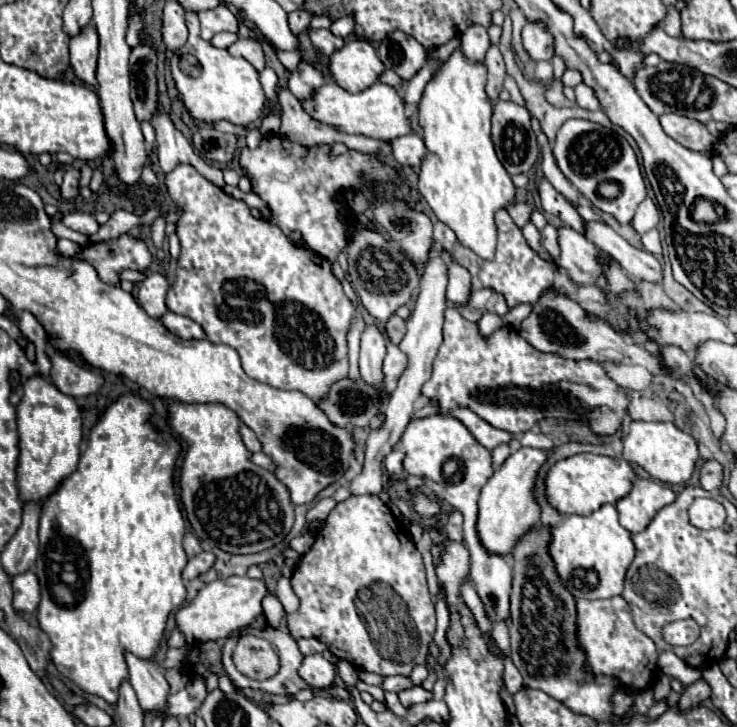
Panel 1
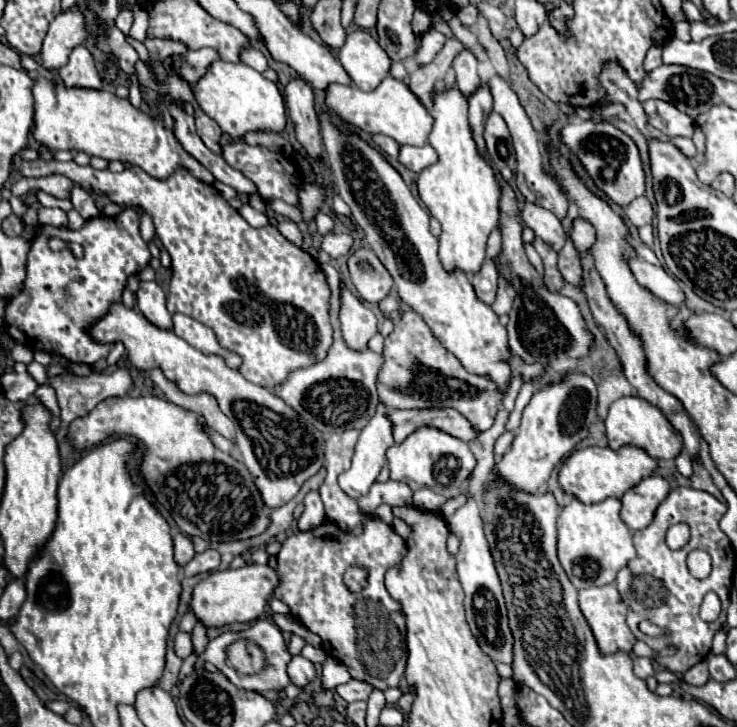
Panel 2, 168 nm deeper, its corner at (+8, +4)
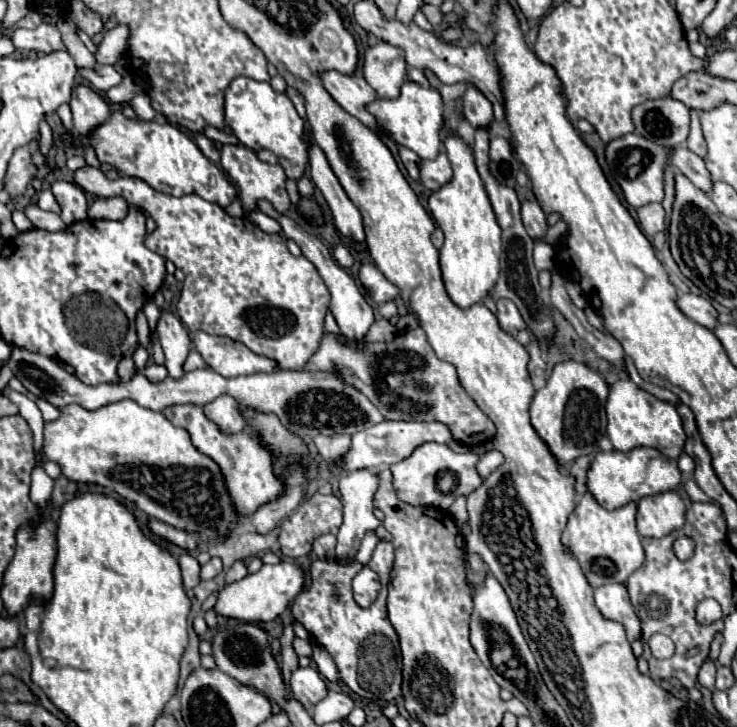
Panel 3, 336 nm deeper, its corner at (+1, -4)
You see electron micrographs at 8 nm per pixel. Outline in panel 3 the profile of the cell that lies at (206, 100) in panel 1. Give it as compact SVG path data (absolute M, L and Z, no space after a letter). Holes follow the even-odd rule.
M239 76L235 78L227 90L225 90L225 124L233 130L233 134L237 136L237 140L241 144L245 144L247 148L259 152L261 148L269 148L271 152L277 154L285 174L289 180L299 180L303 174L305 174L305 166L307 166L307 146L303 142L303 128L305 128L305 122L299 118L299 114L295 112L295 106L293 102L285 96L285 94L279 94L271 88L269 82L257 82L253 78L247 78L247 76Z

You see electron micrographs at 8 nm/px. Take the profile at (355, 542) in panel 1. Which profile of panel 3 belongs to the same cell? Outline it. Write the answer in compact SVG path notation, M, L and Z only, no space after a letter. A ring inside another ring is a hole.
M381 540L367 562L371 570L375 570L381 578L381 592L377 600L367 608L359 608L351 596L351 580L363 568L357 560L349 564L327 562L327 560L311 560L309 564L309 586L305 586L293 600L291 614L297 622L301 622L315 640L333 656L341 680L359 696L369 700L395 700L401 696L401 674L403 674L403 656L399 650L399 636L391 622L387 622L387 582L391 574L391 566L395 562L395 548L391 542Z

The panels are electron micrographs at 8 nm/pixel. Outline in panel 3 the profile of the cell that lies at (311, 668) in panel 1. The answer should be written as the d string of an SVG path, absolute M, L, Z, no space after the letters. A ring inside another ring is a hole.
M297 668L291 676L291 688L295 698L305 710L311 710L319 700L327 696L327 686L315 668Z

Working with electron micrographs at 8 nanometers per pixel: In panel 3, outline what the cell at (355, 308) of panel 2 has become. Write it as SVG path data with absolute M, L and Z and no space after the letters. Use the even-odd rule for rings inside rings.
M261 198L261 200L257 202L257 208L259 208L263 214L271 216L273 220L277 220L277 222L281 224L281 234L283 234L285 238L295 240L295 242L299 244L303 256L315 264L315 268L319 270L321 278L325 280L325 284L327 284L327 288L329 288L329 292L331 292L331 312L333 312L337 324L339 324L341 332L343 332L347 338L363 338L363 336L369 332L371 324L375 322L375 316L373 316L373 308L371 308L371 306L365 302L365 298L361 296L355 280L331 258L331 252L327 250L327 246L325 246L319 238L315 238L313 234L305 232L305 230L299 226L297 220L293 220L293 218L289 218L289 216L285 216L285 214L279 214L279 212L271 206L271 202L267 202L265 198Z

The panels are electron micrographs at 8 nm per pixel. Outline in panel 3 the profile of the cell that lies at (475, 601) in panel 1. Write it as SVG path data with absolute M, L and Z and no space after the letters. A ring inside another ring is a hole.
M459 496L455 502L453 502L453 506L449 508L449 514L453 516L453 520L455 520L455 524L459 526L459 530L463 528L463 524L467 522L467 508L465 508L465 496Z

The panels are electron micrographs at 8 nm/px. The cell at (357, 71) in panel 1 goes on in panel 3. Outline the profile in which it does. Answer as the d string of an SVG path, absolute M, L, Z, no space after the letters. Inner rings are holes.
M379 42L363 54L363 76L379 98L397 98L407 78L407 62L403 50Z

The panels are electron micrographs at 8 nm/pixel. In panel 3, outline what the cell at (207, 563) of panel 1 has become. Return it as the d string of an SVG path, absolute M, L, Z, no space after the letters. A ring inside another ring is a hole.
M211 558L205 566L201 566L201 580L213 580L223 570L221 558Z

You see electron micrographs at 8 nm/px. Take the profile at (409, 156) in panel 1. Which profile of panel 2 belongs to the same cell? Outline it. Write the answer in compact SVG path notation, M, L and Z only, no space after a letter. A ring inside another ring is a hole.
M426 144L426 146L402 146L398 160L408 170L412 170L412 172L418 174L424 168L432 166L438 160L438 154L436 154L436 150L430 144Z

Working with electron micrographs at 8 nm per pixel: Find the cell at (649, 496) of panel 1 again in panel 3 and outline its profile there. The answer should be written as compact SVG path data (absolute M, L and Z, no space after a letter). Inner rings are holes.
M673 490L645 496L637 502L637 530L641 536L661 538L681 528L685 522L685 504Z

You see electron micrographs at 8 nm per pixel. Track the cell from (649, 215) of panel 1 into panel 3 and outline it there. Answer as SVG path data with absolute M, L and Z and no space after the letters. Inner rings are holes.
M647 204L647 206L641 206L637 210L637 218L639 218L639 226L643 230L645 236L653 236L661 230L665 230L665 212L663 212L663 206L661 204Z

